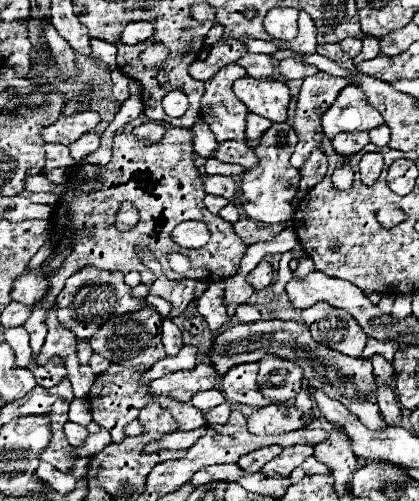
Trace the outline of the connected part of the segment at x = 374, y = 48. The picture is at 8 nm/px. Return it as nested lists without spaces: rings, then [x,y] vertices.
[[[365,36],[365,38],[363,38],[363,50],[361,50],[359,56],[353,58],[353,64],[359,64],[359,62],[363,62],[363,60],[371,60],[371,58],[375,58],[377,54],[379,54],[379,40],[373,38],[373,36]]]

